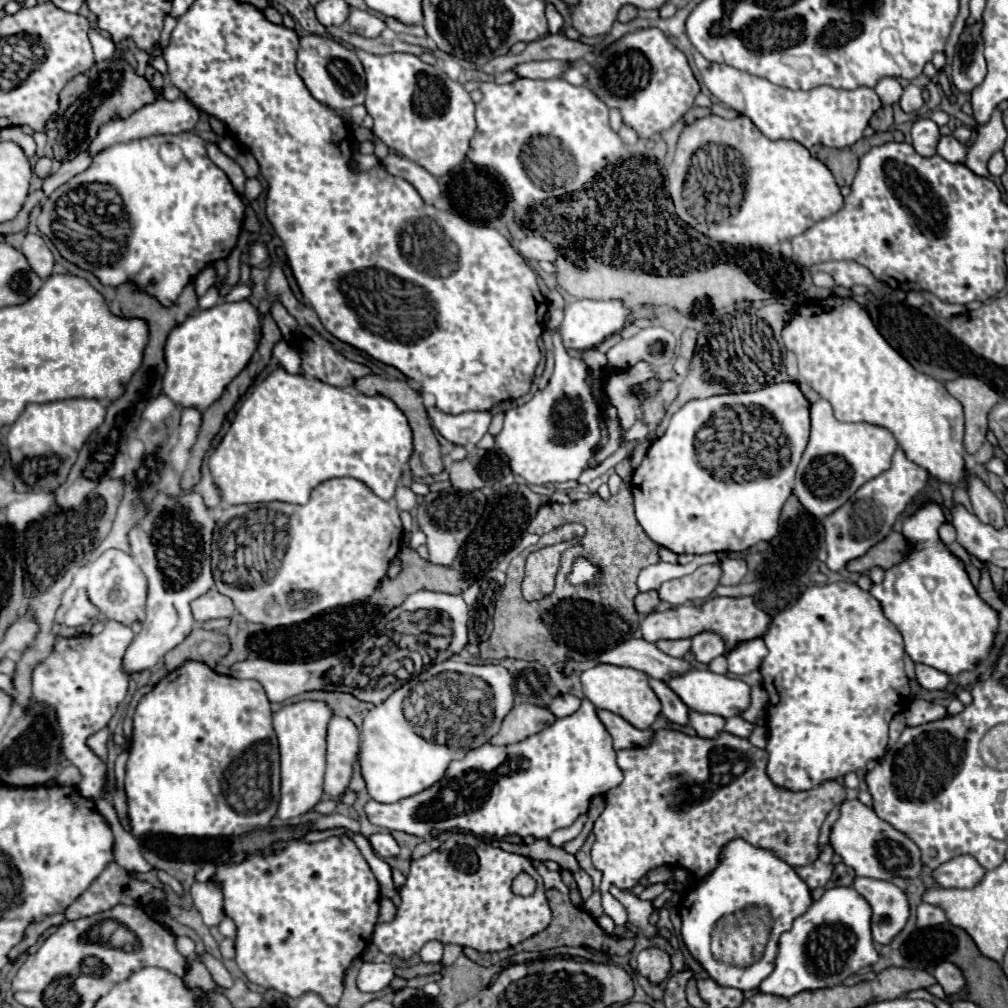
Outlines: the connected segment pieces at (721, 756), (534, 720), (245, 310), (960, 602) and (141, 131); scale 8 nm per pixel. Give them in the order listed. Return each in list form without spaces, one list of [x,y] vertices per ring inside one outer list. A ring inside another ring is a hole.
[[[656,730],[648,746],[618,750],[618,766],[624,772],[624,780],[606,794],[606,808],[594,822],[596,842],[592,846],[592,862],[602,872],[602,890],[608,890],[610,884],[630,890],[656,866],[678,864],[696,878],[704,878],[716,868],[720,846],[734,838],[744,838],[758,848],[772,850],[790,866],[812,864],[818,858],[822,822],[834,806],[846,800],[844,786],[838,782],[824,782],[824,786],[816,790],[776,790],[766,776],[766,762],[766,750],[728,732],[722,732],[718,738],[700,738],[676,730]]]
[[[516,704],[510,714],[504,718],[500,732],[490,740],[492,744],[516,744],[532,734],[542,732],[554,724],[554,714],[548,708],[532,704]]]
[[[250,300],[222,302],[186,318],[166,342],[166,374],[162,392],[180,406],[206,410],[246,368],[258,348],[260,312]]]
[[[932,500],[922,502],[912,516],[906,516],[902,534],[908,538],[912,552],[904,562],[886,570],[884,582],[874,584],[870,594],[880,602],[884,616],[900,630],[904,650],[916,664],[928,664],[956,676],[988,656],[998,614],[978,596],[964,564],[940,542],[938,526],[944,520],[942,506]]]
[[[180,96],[174,102],[164,100],[164,98],[158,98],[156,102],[146,104],[136,114],[128,116],[126,120],[116,118],[116,120],[108,122],[108,126],[102,126],[100,128],[100,134],[94,138],[94,142],[90,146],[90,152],[92,154],[98,154],[100,150],[104,150],[108,146],[114,146],[118,142],[130,142],[130,140],[146,138],[146,136],[154,136],[154,134],[180,134],[180,132],[190,132],[198,124],[200,114],[202,114],[202,110],[196,104],[192,104],[186,96]]]

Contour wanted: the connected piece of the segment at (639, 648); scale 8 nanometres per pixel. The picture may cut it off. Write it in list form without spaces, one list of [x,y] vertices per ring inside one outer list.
[[[636,638],[622,642],[616,648],[600,654],[598,662],[634,668],[634,670],[640,670],[640,672],[648,674],[650,678],[658,678],[658,680],[668,680],[670,676],[690,670],[686,660],[668,658],[668,654],[656,650],[654,644],[650,644],[646,640],[636,640]]]

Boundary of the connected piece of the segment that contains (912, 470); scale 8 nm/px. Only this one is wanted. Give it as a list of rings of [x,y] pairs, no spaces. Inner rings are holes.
[[[898,448],[892,458],[890,470],[868,480],[864,486],[856,490],[856,494],[844,506],[822,518],[822,526],[826,532],[826,550],[828,550],[826,566],[830,570],[842,570],[850,560],[864,556],[872,546],[882,542],[892,532],[894,522],[914,500],[914,496],[924,490],[926,482],[928,482],[928,472],[918,464],[910,462],[906,454]]]

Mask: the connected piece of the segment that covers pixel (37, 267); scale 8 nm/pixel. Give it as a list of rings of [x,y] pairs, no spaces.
[[[26,234],[24,242],[22,242],[22,254],[26,256],[30,268],[32,268],[42,280],[46,280],[46,278],[52,274],[54,258],[52,258],[50,248],[48,248],[46,242],[42,240],[42,236]]]

